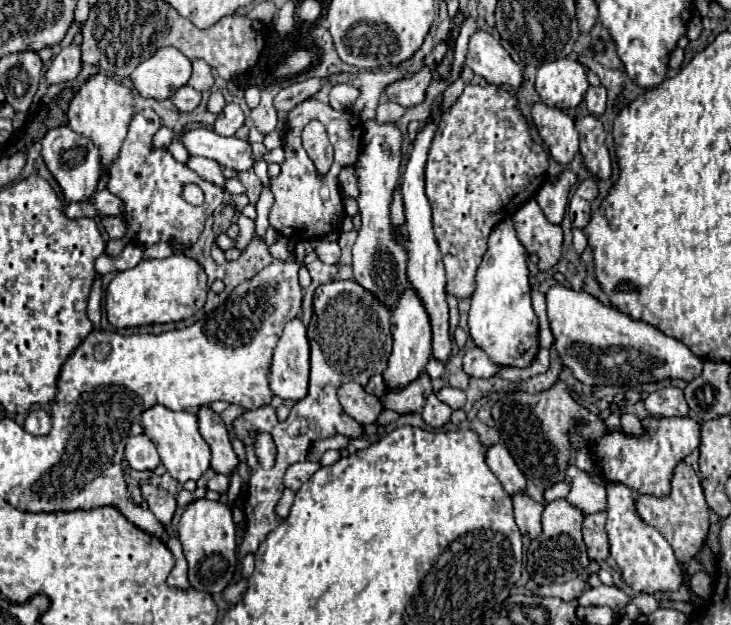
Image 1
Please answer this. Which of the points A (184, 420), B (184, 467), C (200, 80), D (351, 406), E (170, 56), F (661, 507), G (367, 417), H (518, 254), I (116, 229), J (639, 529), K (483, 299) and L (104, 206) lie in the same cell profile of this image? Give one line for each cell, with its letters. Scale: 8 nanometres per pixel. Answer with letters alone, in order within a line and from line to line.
A B
C
D G
E
F
H K
I
J
L

